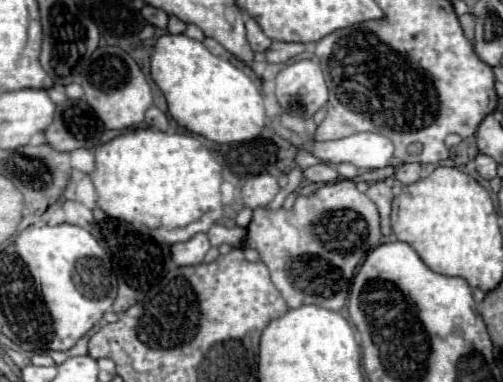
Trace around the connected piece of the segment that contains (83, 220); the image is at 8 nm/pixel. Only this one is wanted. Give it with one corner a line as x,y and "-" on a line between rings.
65,201
63,203
63,209
65,209
65,217
67,217
67,223
73,223
73,225
87,225
93,221
93,213
81,205
81,203
75,203
75,201

